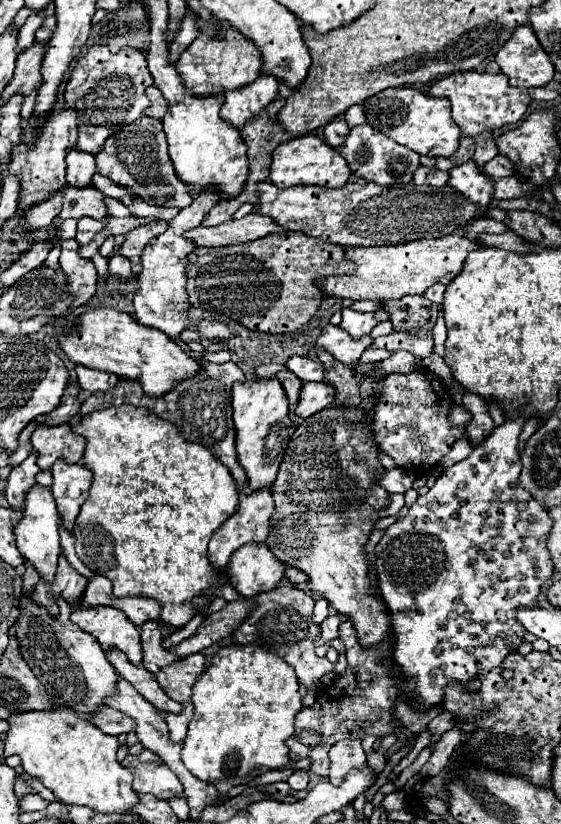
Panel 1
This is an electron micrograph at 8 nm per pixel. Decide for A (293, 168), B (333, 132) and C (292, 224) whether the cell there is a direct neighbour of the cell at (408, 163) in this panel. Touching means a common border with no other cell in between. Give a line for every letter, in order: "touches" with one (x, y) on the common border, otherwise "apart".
A: touches (345, 160)
B: touches (345, 138)
C: touches (389, 185)

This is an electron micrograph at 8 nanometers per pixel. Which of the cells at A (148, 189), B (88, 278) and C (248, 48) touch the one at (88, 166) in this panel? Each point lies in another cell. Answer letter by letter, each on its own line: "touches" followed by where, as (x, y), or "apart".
A: touches (95, 163)
B: apart
C: apart

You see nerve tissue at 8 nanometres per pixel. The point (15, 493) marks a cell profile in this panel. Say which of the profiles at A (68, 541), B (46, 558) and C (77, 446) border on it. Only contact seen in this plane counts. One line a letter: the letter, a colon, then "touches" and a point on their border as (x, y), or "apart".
A: apart
B: touches (26, 493)
C: touches (36, 459)

